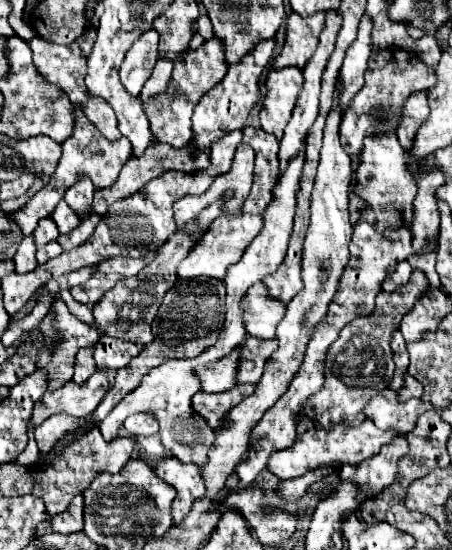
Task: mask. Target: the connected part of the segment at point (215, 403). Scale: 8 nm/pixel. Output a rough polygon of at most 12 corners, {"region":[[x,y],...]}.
{"region":[[238,384],[216,394],[200,390],[192,398],[194,410],[220,432],[228,426],[228,412],[256,390]]}

